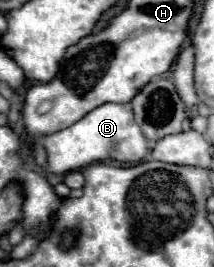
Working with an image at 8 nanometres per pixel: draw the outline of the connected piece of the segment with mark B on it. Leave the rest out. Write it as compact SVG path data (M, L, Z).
M101 104L83 116L73 126L45 136L45 150L49 156L49 170L53 174L67 174L81 170L93 162L117 160L117 162L141 162L147 154L147 138L139 124L135 124L133 112L125 104Z

